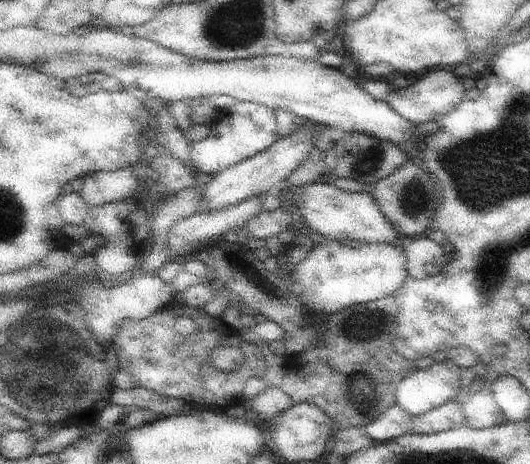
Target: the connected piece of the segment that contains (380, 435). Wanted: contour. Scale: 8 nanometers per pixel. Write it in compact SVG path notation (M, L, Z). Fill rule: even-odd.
M397 404L390 406L378 419L366 424L365 430L378 443L412 432L414 416Z

